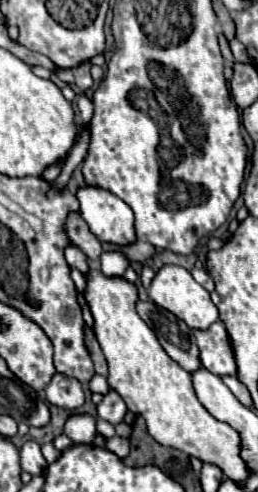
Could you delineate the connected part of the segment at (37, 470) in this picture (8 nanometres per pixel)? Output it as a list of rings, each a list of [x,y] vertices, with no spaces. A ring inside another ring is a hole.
[[[26,441],[20,451],[20,465],[22,471],[28,471],[30,475],[44,475],[48,469],[48,463],[44,455],[40,453],[40,445],[36,441]]]

